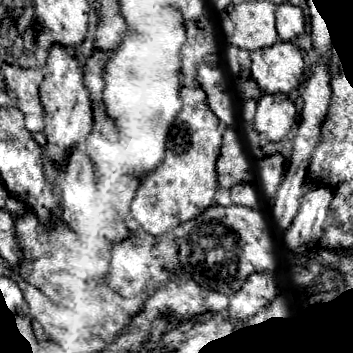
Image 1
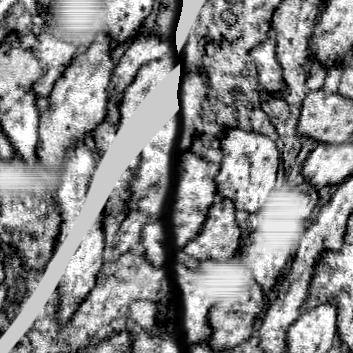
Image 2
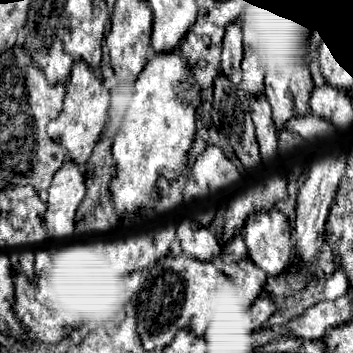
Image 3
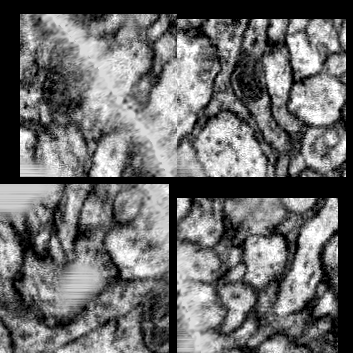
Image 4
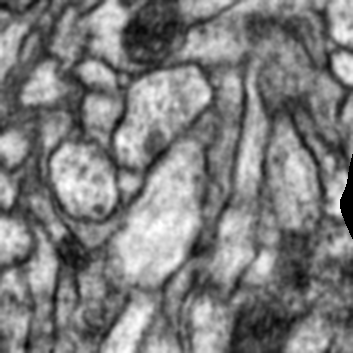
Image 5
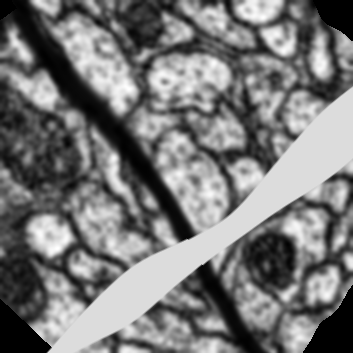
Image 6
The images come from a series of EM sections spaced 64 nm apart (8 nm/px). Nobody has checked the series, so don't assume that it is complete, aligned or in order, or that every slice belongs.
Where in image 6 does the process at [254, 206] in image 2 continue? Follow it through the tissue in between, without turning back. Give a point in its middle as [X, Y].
[184, 80]

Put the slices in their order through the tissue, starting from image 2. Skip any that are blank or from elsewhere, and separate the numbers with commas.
2, 1, 5, 4, 3, 6

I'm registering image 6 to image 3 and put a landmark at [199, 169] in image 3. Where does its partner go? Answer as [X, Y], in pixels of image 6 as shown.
[154, 83]

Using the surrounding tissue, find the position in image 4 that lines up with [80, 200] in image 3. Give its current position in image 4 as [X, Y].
[130, 160]

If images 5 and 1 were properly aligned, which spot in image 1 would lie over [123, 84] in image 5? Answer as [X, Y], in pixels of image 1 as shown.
[224, 193]

